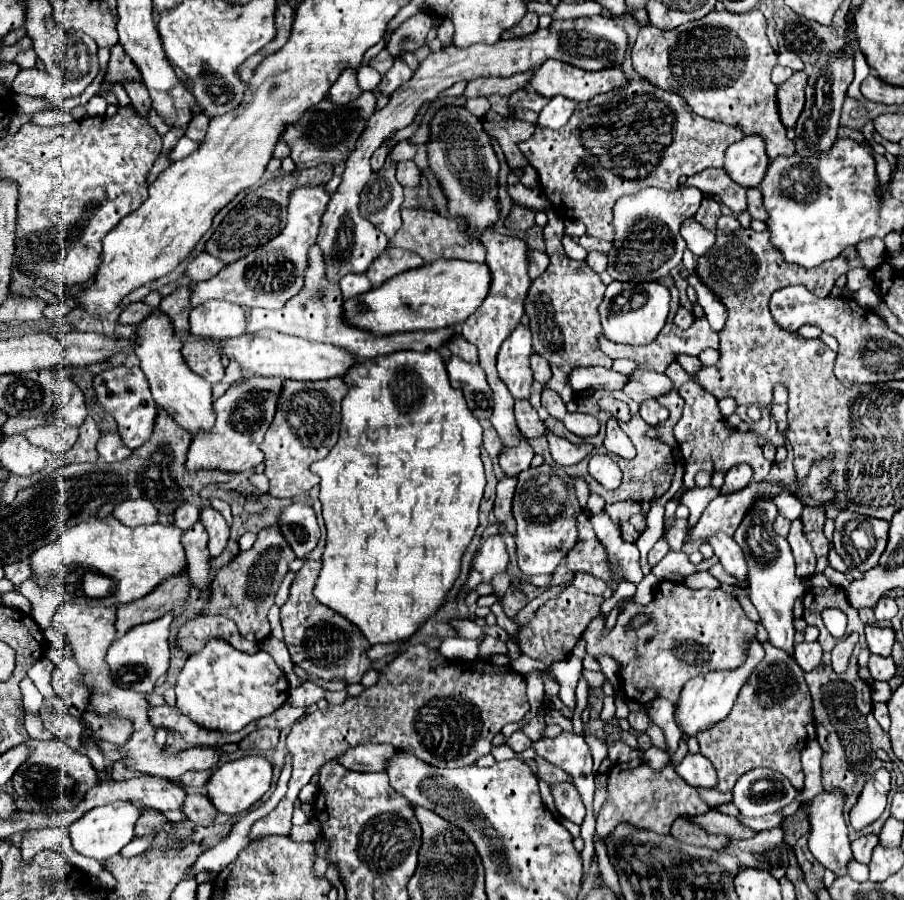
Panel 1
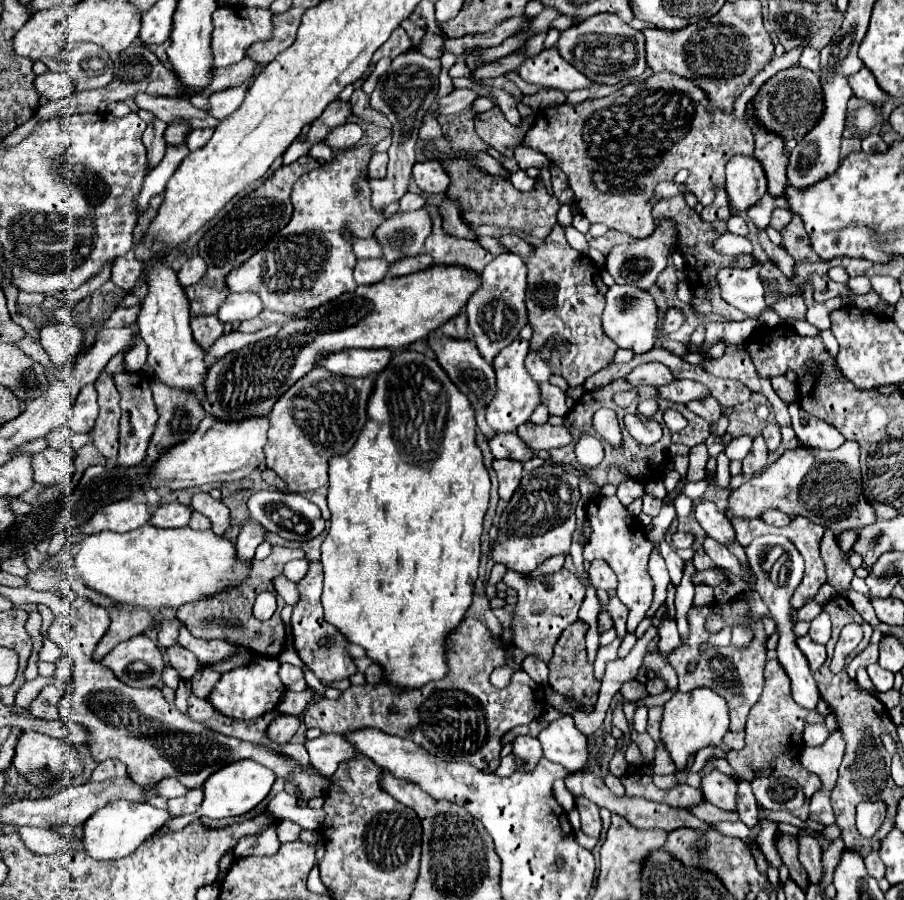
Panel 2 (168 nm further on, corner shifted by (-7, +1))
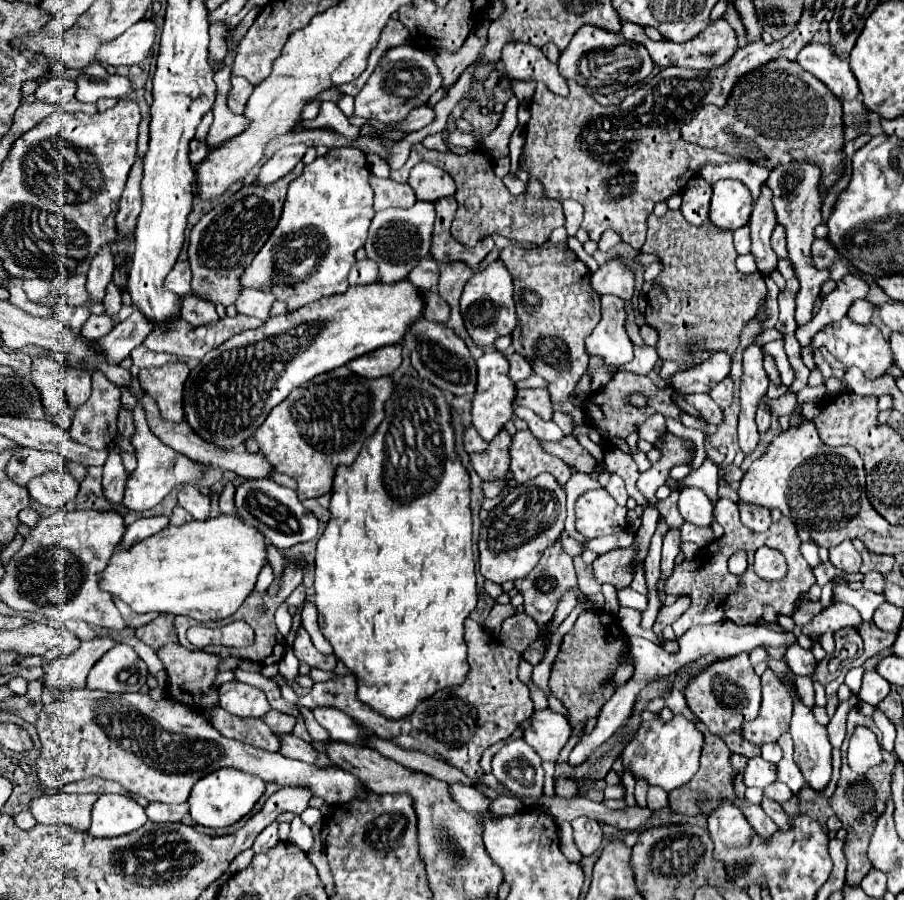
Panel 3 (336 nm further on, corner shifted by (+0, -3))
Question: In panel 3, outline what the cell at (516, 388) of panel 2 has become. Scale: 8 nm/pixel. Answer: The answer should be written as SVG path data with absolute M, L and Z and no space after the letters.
M491 348L487 350L479 360L477 360L477 370L479 370L479 378L477 378L477 392L473 396L471 402L471 414L473 414L473 426L477 428L479 436L483 440L493 440L493 436L497 436L497 432L501 432L501 428L505 426L505 422L509 422L513 418L513 404L515 404L515 382L509 378L509 360L503 352Z

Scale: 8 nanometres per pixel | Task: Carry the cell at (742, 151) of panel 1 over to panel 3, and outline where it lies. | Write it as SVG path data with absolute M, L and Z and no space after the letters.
M719 180L713 184L709 218L719 228L735 230L749 222L753 198L749 188L739 180Z

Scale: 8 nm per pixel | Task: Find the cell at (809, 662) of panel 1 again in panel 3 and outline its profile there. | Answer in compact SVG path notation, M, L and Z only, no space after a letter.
M793 644L793 646L787 648L785 660L787 660L791 672L797 674L797 676L811 676L815 672L815 668L817 668L817 660L811 654L811 650L801 648L799 644Z

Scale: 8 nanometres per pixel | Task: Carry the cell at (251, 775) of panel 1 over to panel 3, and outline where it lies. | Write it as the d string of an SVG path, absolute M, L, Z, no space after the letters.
M221 768L203 776L191 790L189 806L193 822L207 826L207 828L227 828L235 824L239 818L251 812L255 802L265 792L265 782L257 776L249 776L247 772L237 772L235 768Z

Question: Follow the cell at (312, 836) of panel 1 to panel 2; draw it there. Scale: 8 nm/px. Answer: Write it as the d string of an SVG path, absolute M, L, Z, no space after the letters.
M282 820L282 822L278 822L276 830L278 830L278 840L280 840L280 844L290 842L290 840L296 840L298 834L302 832L302 828L300 828L296 822L292 822L292 820Z

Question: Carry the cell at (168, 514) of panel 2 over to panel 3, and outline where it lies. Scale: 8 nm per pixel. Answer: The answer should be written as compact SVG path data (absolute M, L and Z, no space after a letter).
M151 516L151 518L139 518L135 520L131 526L127 526L127 532L121 540L121 546L119 548L129 548L131 544L143 540L143 538L149 538L157 532L161 532L163 528L169 526L169 516Z

